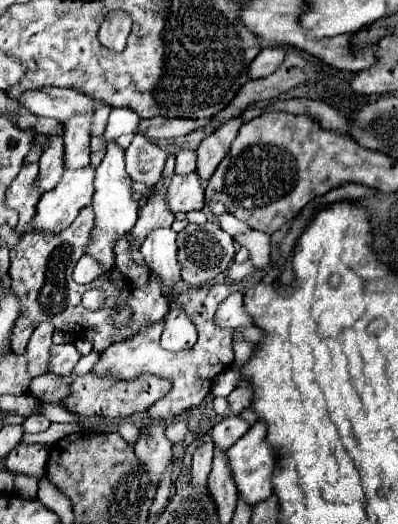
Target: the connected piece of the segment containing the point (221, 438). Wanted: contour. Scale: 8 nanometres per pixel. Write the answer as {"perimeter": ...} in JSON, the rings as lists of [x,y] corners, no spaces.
{"perimeter":[[[233,415],[233,417],[225,417],[221,419],[213,429],[211,429],[211,439],[215,443],[215,447],[225,447],[229,449],[241,435],[245,435],[249,429],[249,423],[239,417],[239,415]]]}

